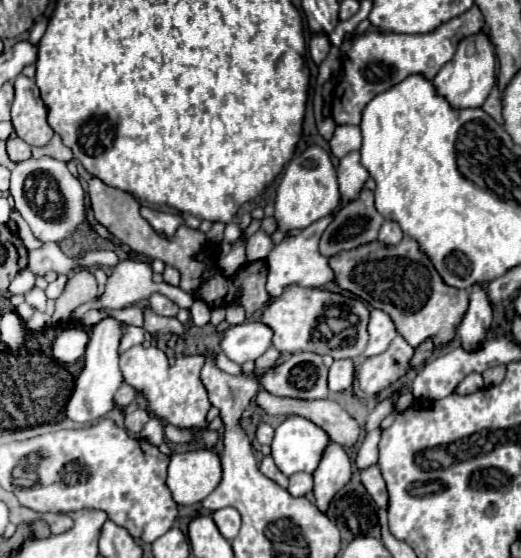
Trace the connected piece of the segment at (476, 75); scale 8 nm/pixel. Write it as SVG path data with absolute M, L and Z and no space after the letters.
M480 30L474 36L474 42L476 42L476 54L474 56L468 56L466 54L468 38L464 38L458 44L458 50L456 50L454 58L450 62L446 62L446 66L442 66L442 70L434 78L436 92L442 94L442 96L446 96L446 100L454 108L478 108L478 106L482 106L484 100L488 98L490 90L496 84L496 74L494 74L496 54L494 54L494 44L490 42L490 36L484 30Z

